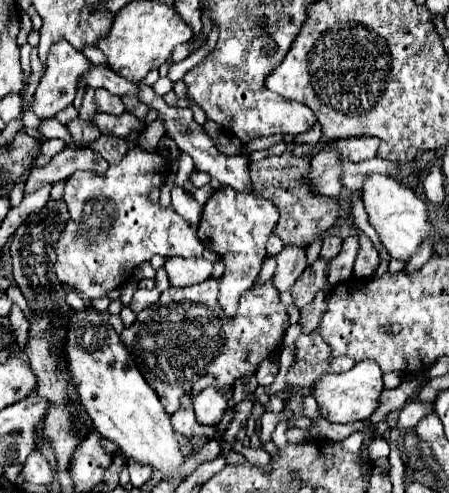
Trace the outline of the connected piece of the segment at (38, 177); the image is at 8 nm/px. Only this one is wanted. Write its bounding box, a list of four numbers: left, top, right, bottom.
[26,148,108,192]

